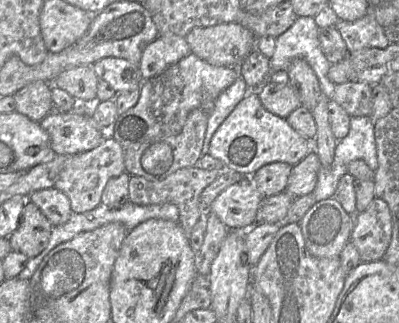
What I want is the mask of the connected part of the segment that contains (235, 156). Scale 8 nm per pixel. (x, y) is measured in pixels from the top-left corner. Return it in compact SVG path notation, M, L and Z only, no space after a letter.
M248 92L213 134L208 154L222 161L227 169L252 176L260 167L273 162L294 166L311 150L310 140L298 134L284 118L267 111L257 92Z

